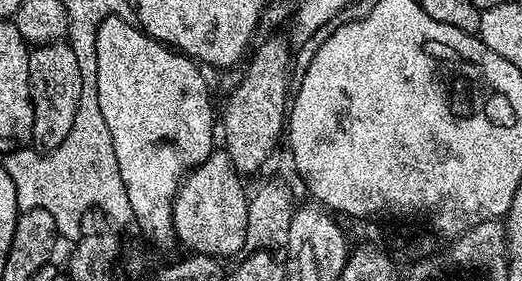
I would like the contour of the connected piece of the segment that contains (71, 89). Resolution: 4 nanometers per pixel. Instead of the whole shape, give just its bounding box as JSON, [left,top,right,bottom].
[28,42,80,149]

